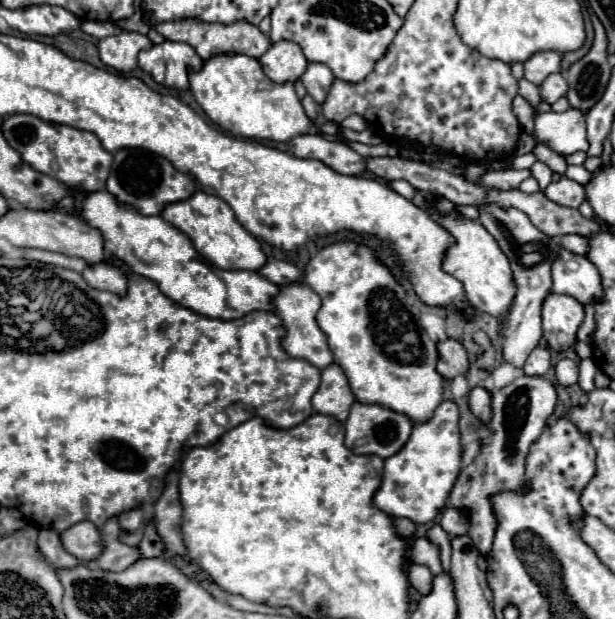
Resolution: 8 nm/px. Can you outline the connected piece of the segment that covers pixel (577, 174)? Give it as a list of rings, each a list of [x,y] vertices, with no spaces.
[[[568,166],[566,178],[574,180],[574,182],[578,182],[578,184],[582,184],[582,186],[586,186],[586,184],[592,180],[592,174],[590,174],[584,166]]]

